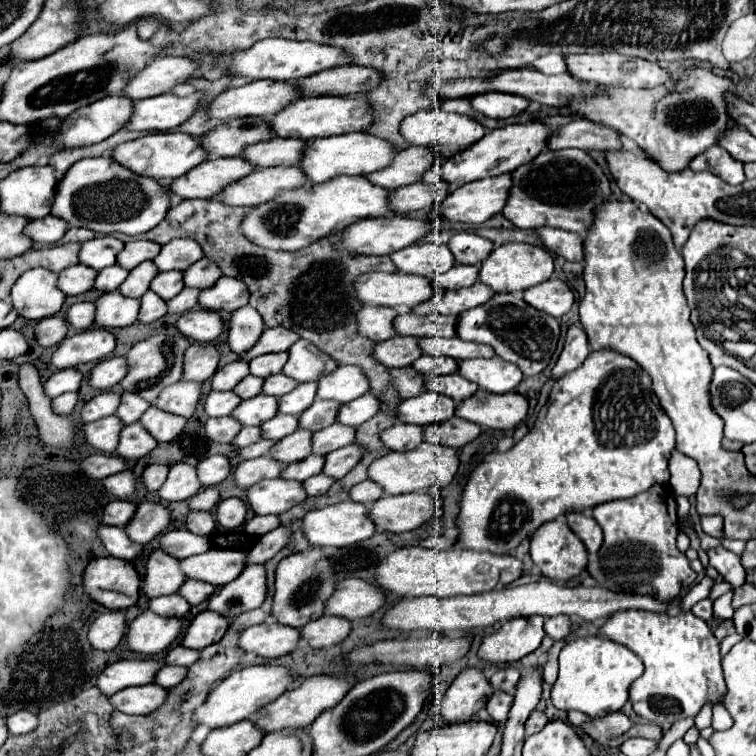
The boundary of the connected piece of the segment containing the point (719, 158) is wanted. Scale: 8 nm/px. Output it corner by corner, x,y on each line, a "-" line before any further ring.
712,146
704,152
700,152
698,156
694,156
690,160
690,170
694,172
712,172
714,176
720,176
722,180
726,180
728,184
740,184
744,182
744,170
742,170
742,162
734,160
724,148
720,146

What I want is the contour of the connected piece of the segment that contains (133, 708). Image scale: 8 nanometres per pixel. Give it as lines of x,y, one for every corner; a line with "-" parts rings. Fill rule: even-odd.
148,684
148,686
134,686
122,692
116,692
114,696
110,696
110,702
120,712
146,716
148,712
158,710
166,702
166,696
168,696
166,688
158,684

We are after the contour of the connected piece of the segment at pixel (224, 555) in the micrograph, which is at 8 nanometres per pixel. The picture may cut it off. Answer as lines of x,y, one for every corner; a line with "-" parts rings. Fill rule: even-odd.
212,548
210,552
184,558
182,570
188,578
204,580
214,586
226,586
226,582
232,582
240,576
240,572
246,568
246,560
246,552

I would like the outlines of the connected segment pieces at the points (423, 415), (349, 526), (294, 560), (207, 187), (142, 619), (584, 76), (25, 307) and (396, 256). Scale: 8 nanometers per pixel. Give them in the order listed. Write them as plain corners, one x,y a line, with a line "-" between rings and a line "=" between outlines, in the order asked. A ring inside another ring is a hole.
426,390
420,396
408,398
400,404
398,420
406,424
430,426
430,424
450,420
454,412
456,412
456,402
452,398
=
344,500
304,516
304,532
312,546
352,546
368,540
376,532
376,524
368,516
368,506
=
310,548
304,552
290,554
276,568
276,584
274,584
274,606
272,614
280,624
302,628
314,618
324,614
326,600
332,596
338,578
330,558
322,552
322,548
=
214,158
198,164
192,172
176,178
170,186
180,198
216,198
226,186
254,172
256,166
244,158
=
144,610
130,624
126,642
132,652
152,656
166,650
180,636
180,632
182,632
180,618
166,618
154,614
152,610
=
606,54
606,56
566,56
568,70
574,78
580,78
584,82
594,82
594,84
604,84
610,88
674,88
674,78
660,68
658,64
650,64
646,60
634,60
630,56
618,56
618,54
=
46,268
24,272
12,288
12,304
20,316
28,320
42,320
60,312
66,296
56,286
58,274
=
414,244
394,252
390,258
400,272
422,274
430,280
434,280
434,276
448,272
454,266
454,254
444,244

